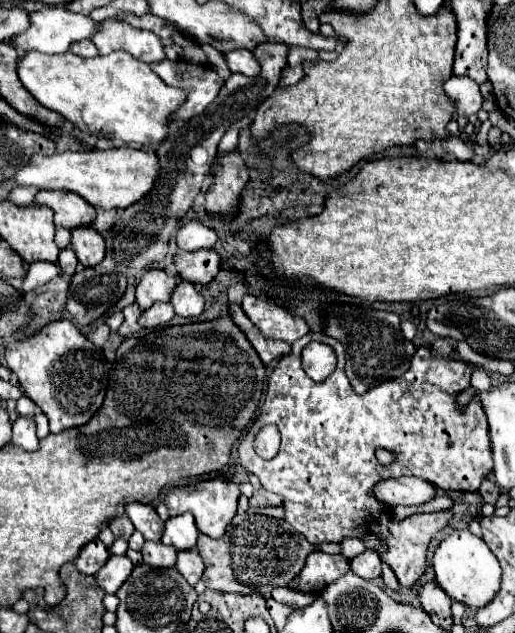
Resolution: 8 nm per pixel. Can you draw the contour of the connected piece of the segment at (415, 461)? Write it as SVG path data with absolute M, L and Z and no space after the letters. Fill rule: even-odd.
M307 333L305 337L297 339L297 343L291 345L291 353L281 357L269 375L267 392L260 406L259 417L253 421L253 425L247 429L247 435L241 439L239 463L249 473L257 475L261 485L267 491L285 497L285 505L283 505L285 519L299 533L303 533L309 539L309 543L313 545L323 543L323 541L341 543L347 537L361 539L367 533L383 537L389 545L389 551L383 555L383 561L391 565L401 587L411 587L425 569L427 545L433 541L435 533L447 525L451 515L447 511L417 513L397 523L389 517L389 507L383 507L381 503L377 503L371 489L381 479L403 477L403 475L421 477L443 491L477 491L479 489L481 477L487 477L489 471L493 469L487 419L481 409L481 401L477 397L465 407L457 403L459 391L471 385L473 365L459 359L437 355L435 351L427 347L419 347L405 375L401 375L399 379L387 379L381 385L369 389L367 393L357 395L349 383L349 377L345 375L343 353L343 345L337 339L327 337L325 333ZM311 341L325 343L333 347L333 351L337 353L337 369L325 381L319 381L319 383L315 383L305 371L301 371L301 349ZM449 381L457 381L457 389ZM267 423L275 423L281 433L281 449L273 459L263 459L253 449L253 439L255 439L253 431ZM379 447L393 451L397 455L397 461L389 467L379 465L375 459L375 449Z

